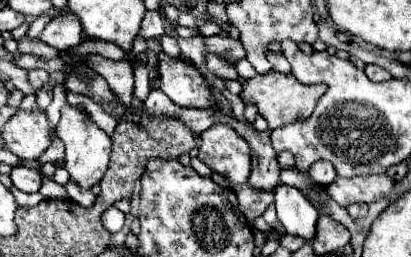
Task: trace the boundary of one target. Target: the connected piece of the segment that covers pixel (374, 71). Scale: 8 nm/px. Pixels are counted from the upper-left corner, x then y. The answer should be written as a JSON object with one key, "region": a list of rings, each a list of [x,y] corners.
{"region":[[[373,64],[365,66],[365,74],[367,74],[367,78],[369,78],[369,80],[373,80],[373,82],[391,80],[391,74],[389,74],[385,68],[381,68],[381,66],[373,66]]]}

